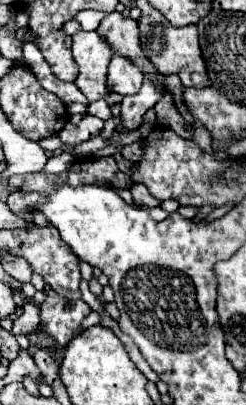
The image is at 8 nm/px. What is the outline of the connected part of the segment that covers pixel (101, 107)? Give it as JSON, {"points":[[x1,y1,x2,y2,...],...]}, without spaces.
{"points":[[104,98,92,102,92,104,88,106,88,114,96,116,96,118,102,118,102,120,108,120,108,118,112,116,112,114,110,114,110,108,108,108,108,104,106,104]]}

